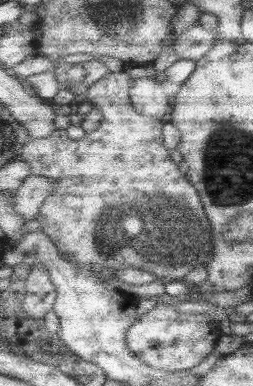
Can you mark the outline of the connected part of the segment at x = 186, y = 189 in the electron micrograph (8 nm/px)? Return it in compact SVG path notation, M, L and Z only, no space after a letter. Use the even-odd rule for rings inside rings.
M109 72L87 90L87 102L103 116L99 130L87 132L81 140L71 140L67 132L55 130L55 134L47 138L31 140L23 150L23 160L29 162L33 176L47 176L57 184L43 204L37 222L57 244L63 258L77 262L79 270L91 270L93 264L109 268L113 274L125 266L141 268L157 276L167 288L171 282L183 280L189 272L205 266L213 258L215 230L205 214L199 190L179 172L179 164L171 160L171 150L163 144L161 120L143 116L135 110L135 104L131 102L133 84L135 78L127 72Z

